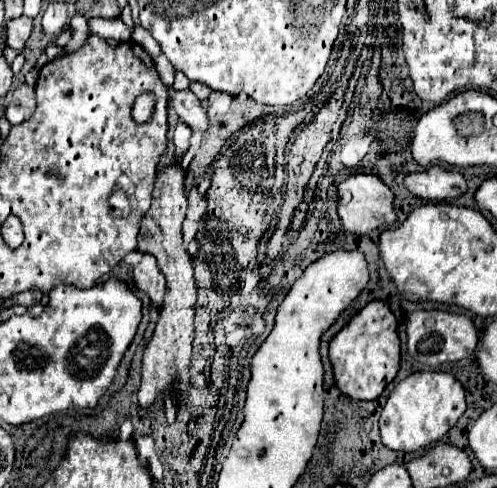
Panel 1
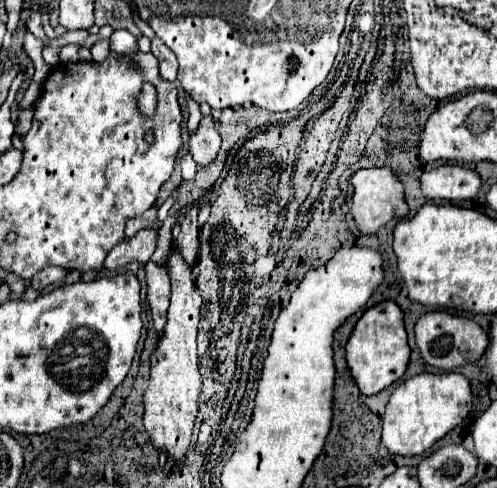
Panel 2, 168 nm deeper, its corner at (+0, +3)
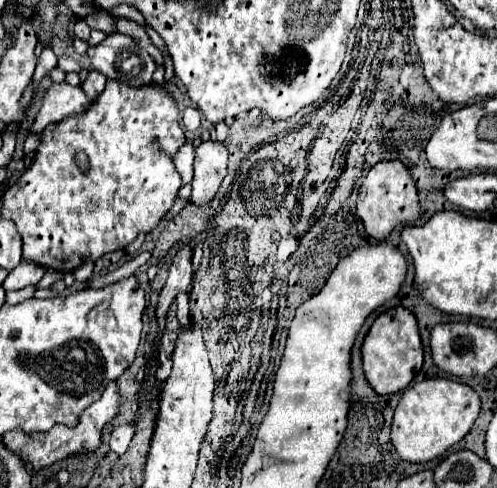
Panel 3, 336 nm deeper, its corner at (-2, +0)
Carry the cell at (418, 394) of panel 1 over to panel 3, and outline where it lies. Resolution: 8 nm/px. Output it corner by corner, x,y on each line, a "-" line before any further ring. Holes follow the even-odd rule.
427,379
403,393
393,417
391,441
401,459
427,463
441,457
449,447
459,443
473,427
481,409
479,395
465,383
451,379

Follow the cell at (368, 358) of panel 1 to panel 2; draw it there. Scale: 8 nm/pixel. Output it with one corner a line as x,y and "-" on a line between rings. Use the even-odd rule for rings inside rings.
379,302
365,310
365,314
357,320
345,346
345,360
357,388
365,396
373,396
397,382
405,374
409,364
409,352
411,350
407,344
401,308
395,302

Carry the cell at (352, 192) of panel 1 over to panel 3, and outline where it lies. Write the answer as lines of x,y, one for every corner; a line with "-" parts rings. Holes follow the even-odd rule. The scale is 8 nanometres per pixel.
379,161
371,167
367,177
363,179
359,187
359,199
357,199
357,215
365,223
365,231
369,237
383,241
387,235
399,225
399,223
413,223
421,217
419,207
419,195
417,185
409,173
409,169
399,161

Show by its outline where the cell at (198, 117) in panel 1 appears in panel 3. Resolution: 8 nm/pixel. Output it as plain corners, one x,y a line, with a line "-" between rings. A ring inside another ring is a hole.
205,141
195,149
195,175
189,201
197,207
205,207
213,201
221,181
227,175
227,149
223,143

